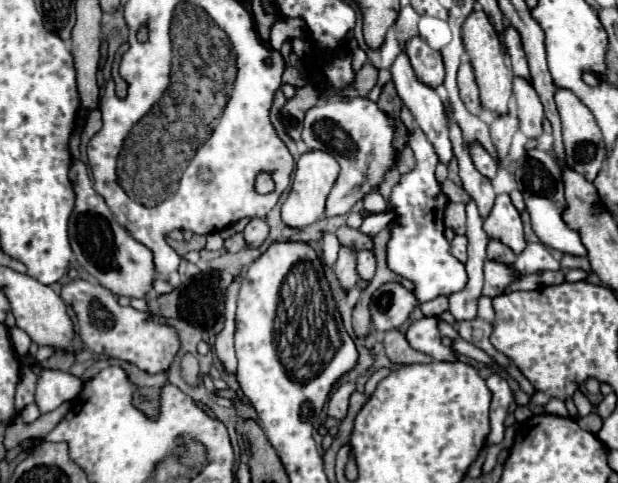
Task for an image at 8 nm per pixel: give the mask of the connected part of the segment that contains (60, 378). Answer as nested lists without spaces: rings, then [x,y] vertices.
[[[32,368],[38,374],[36,406],[42,414],[56,410],[62,402],[70,402],[82,390],[82,380],[60,370]]]

